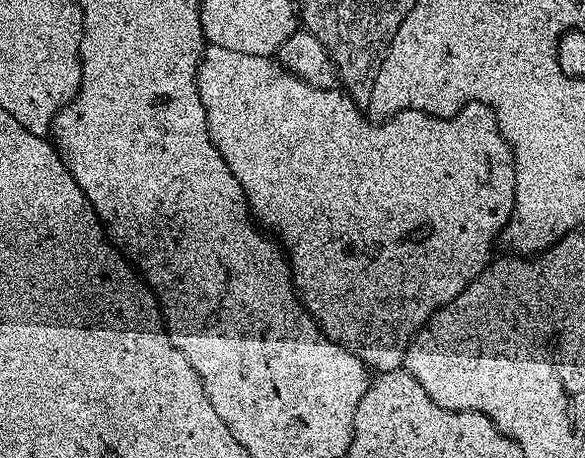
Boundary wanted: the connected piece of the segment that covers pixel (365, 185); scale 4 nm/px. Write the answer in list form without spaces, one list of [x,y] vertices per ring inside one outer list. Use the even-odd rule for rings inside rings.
[[[210,45],[203,48],[195,81],[201,105],[205,105],[207,132],[211,143],[233,173],[233,177],[237,177],[247,198],[247,210],[256,224],[270,232],[281,244],[287,262],[291,265],[291,282],[295,286],[295,294],[303,308],[311,314],[327,338],[356,355],[372,372],[400,370],[403,367],[407,344],[426,325],[437,308],[453,301],[453,297],[464,291],[486,269],[488,263],[492,262],[491,246],[494,245],[495,238],[498,240],[502,236],[504,227],[511,220],[515,208],[515,193],[512,189],[503,189],[505,205],[471,205],[489,203],[487,175],[491,175],[487,173],[487,165],[479,167],[471,161],[471,123],[495,123],[497,117],[485,104],[470,103],[460,111],[452,113],[447,119],[426,115],[424,111],[399,111],[382,121],[372,121],[361,110],[360,104],[351,100],[348,94],[338,89],[311,87],[287,71],[274,58],[237,53],[234,49],[221,49]],[[302,223],[307,227],[331,227],[331,231],[321,232],[319,240],[311,239],[309,232],[299,228]],[[430,291],[436,291],[435,304],[427,303],[431,299]]]

